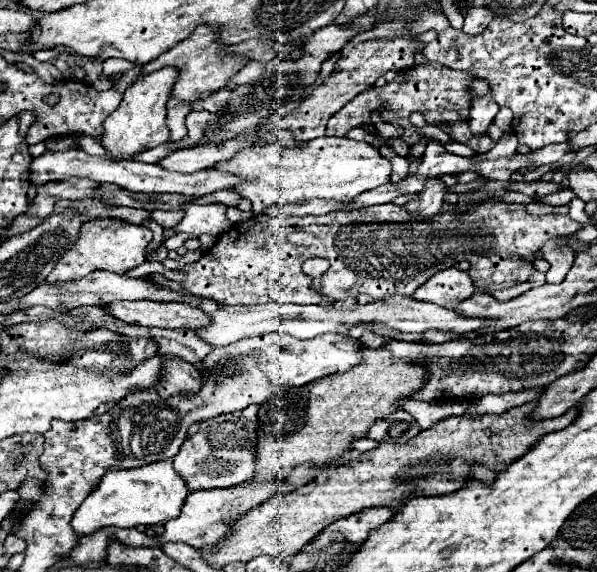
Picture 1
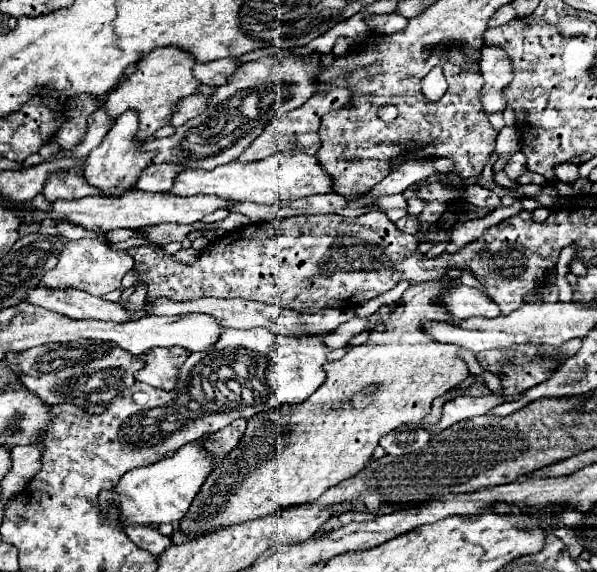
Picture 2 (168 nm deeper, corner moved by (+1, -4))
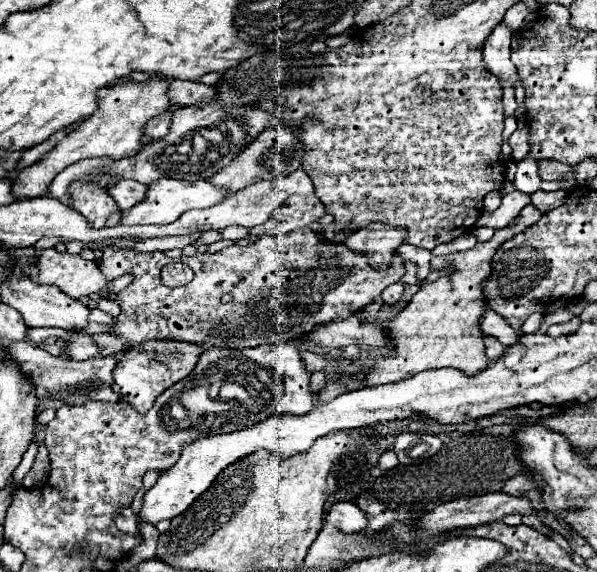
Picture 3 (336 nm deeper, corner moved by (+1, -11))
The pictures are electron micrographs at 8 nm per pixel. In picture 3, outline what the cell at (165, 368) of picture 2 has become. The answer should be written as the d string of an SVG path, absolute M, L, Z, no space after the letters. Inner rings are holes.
M145 341L129 345L119 357L113 371L113 391L121 401L131 403L139 413L147 413L153 401L171 385L185 379L197 365L203 349L185 341Z

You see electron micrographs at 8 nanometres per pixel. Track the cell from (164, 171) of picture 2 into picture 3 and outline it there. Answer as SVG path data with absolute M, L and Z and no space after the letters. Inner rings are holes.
M119 179L115 185L107 187L107 193L115 199L119 209L129 209L135 203L139 203L145 197L147 187L141 183L135 183L131 179Z

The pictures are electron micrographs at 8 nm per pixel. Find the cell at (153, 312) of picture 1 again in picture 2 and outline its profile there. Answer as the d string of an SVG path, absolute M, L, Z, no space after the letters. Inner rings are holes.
M37 286L29 292L25 298L31 304L37 304L41 308L59 312L63 316L83 320L111 320L111 322L125 322L131 320L129 312L123 304L117 302L107 302L99 296L93 296L83 290L75 288L65 288L65 290L51 290L47 286Z

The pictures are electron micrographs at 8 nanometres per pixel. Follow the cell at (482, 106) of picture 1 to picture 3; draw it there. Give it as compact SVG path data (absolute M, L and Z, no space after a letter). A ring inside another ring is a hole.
M499 23L495 27L495 31L489 35L485 49L483 49L483 59L487 63L487 69L499 79L499 81L517 81L517 69L509 59L511 53L511 39L513 39L513 31Z

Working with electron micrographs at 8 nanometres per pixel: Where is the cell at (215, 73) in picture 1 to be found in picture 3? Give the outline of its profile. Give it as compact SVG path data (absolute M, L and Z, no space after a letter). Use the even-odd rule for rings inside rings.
M151 75L149 83L121 83L115 87L105 87L97 91L97 103L99 109L95 115L79 123L73 131L69 131L47 155L43 155L41 161L37 161L31 167L25 167L15 179L13 179L13 195L15 199L31 199L31 197L45 197L47 187L51 185L51 179L69 167L75 161L91 159L91 157L111 157L111 159L125 159L135 155L143 143L139 141L143 137L143 125L147 119L161 115L167 111L169 97L167 97L169 81L157 75Z

